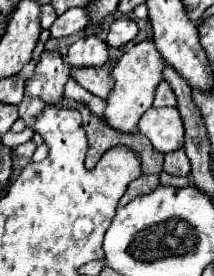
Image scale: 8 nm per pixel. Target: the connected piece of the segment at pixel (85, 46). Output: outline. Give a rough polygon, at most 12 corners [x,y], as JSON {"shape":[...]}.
{"shape":[[90,34],[68,48],[70,66],[102,66],[108,44]]}

